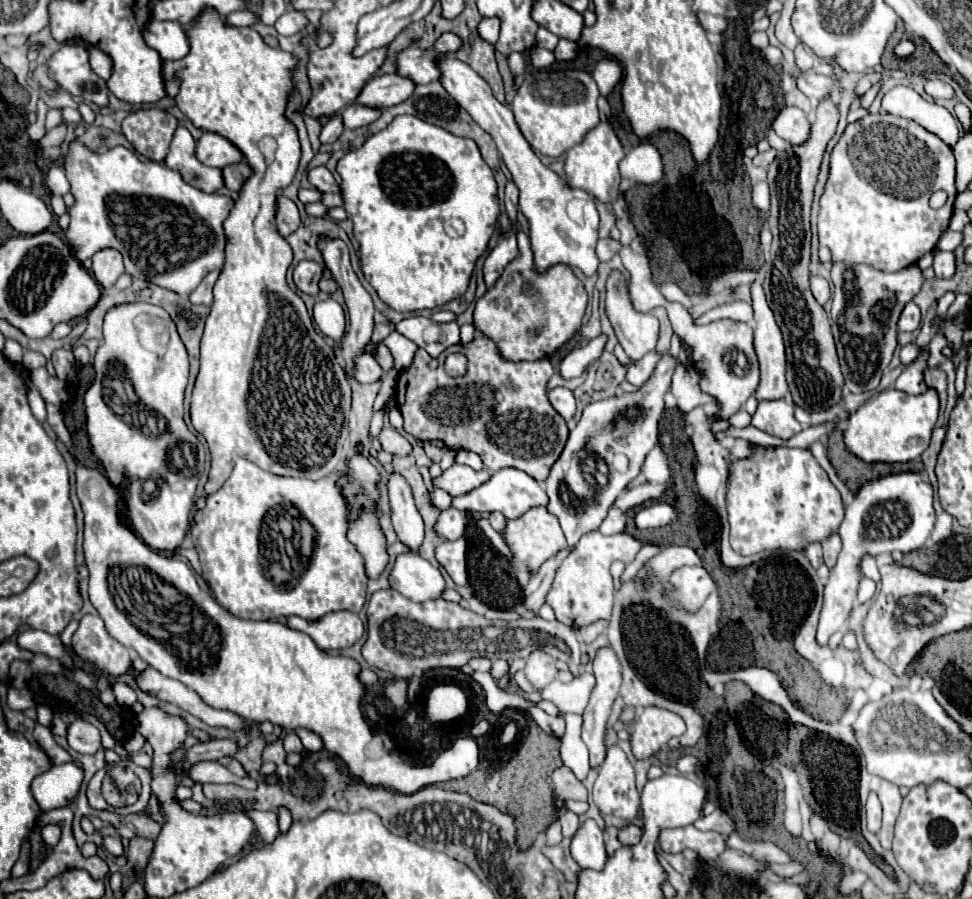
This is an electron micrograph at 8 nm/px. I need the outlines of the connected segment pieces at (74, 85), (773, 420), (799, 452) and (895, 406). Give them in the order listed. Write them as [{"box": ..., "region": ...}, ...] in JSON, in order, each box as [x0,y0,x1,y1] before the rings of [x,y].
[{"box":[48,39,108,107],"region":[[[68,39],[66,45],[48,63],[50,77],[76,97],[108,107],[108,87],[88,63],[88,47],[84,39]]]},{"box":[752,399,802,439],"region":[[[784,399],[760,401],[756,413],[752,415],[752,425],[782,439],[790,439],[802,431],[802,425],[794,417],[794,405],[786,403]]]},{"box":[728,447,844,555],"region":[[[758,447],[752,457],[730,465],[728,519],[732,527],[730,543],[740,555],[758,553],[762,549],[804,549],[808,543],[824,541],[830,533],[838,531],[844,521],[844,505],[840,491],[818,465],[810,449]]]},{"box":[844,387,940,463],"region":[[[892,387],[884,389],[848,417],[848,427],[844,429],[844,443],[848,451],[864,459],[866,463],[904,463],[918,459],[922,451],[930,445],[930,435],[936,425],[938,411],[940,399],[934,387],[928,387],[928,391],[920,395],[910,395]]]}]

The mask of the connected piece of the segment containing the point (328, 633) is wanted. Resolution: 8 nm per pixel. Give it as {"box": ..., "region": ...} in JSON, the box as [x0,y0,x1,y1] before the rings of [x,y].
{"box":[288,611,364,651],"region":[[[332,611],[316,621],[290,617],[288,627],[310,635],[322,651],[350,647],[364,635],[364,623],[352,611]]]}

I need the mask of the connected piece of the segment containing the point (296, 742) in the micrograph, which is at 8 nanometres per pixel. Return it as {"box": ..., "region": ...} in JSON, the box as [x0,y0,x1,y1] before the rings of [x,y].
{"box":[284,733,302,753],"region":[[[286,733],[284,735],[284,749],[286,753],[300,753],[302,751],[302,741],[296,733]]]}

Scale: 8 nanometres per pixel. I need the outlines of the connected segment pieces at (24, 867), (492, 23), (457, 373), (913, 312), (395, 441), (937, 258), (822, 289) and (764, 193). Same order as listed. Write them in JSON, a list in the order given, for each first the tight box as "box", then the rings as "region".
[{"box":[12,839,30,877],"region":[[[26,839],[22,845],[22,855],[18,859],[18,863],[12,867],[12,877],[22,877],[30,871],[30,841]]]},{"box":[478,17,500,43],"region":[[[486,17],[486,19],[482,19],[480,25],[478,25],[478,33],[486,41],[496,43],[498,41],[498,33],[500,33],[500,19],[498,17]]]},{"box":[446,353,468,377],"region":[[[452,353],[452,355],[448,355],[446,357],[446,373],[450,375],[450,377],[462,377],[464,373],[466,373],[466,367],[468,365],[468,361],[466,361],[466,357],[464,355],[460,355],[460,353]]]},{"box":[898,303,920,331],"region":[[[906,303],[902,315],[900,315],[900,321],[898,321],[898,329],[900,331],[914,331],[918,329],[920,325],[920,309],[916,303]]]},{"box":[380,427,412,457],"region":[[[384,427],[380,433],[380,441],[382,441],[382,449],[398,455],[398,457],[406,457],[412,453],[412,445],[408,443],[408,439],[404,435],[400,435],[396,429],[392,427]]]},{"box":[934,249,956,279],"region":[[[934,249],[934,273],[938,279],[950,279],[956,273],[956,255],[952,251]]]},{"box":[810,277,830,305],"region":[[[812,277],[810,285],[812,285],[812,295],[816,297],[816,301],[824,305],[830,299],[830,283],[824,277]]]},{"box":[752,181,770,211],"region":[[[760,181],[760,183],[754,185],[752,203],[754,203],[754,207],[760,207],[760,211],[768,211],[770,209],[770,191],[768,191],[768,183],[766,181]]]}]

